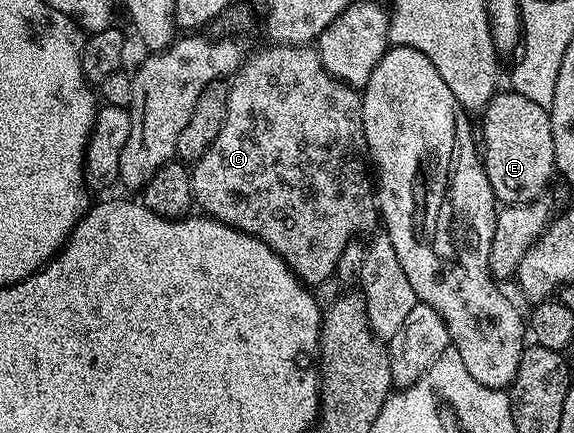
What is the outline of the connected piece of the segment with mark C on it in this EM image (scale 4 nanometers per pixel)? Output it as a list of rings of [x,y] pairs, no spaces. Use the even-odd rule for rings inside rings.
[[[269,43],[266,46],[266,49],[261,49],[258,53],[250,52],[232,78],[227,99],[227,119],[223,123],[223,131],[219,131],[215,143],[211,143],[208,151],[195,162],[191,169],[193,199],[196,208],[202,214],[214,217],[224,225],[235,227],[239,231],[267,243],[267,247],[271,247],[271,251],[275,251],[289,264],[289,270],[302,283],[314,287],[336,274],[339,255],[343,255],[343,249],[347,247],[347,243],[365,235],[361,233],[370,232],[369,234],[372,234],[379,225],[377,198],[374,186],[371,184],[369,148],[363,131],[361,93],[354,86],[344,85],[338,77],[328,73],[323,67],[321,56],[317,54],[316,48],[309,45],[278,45],[276,43]]]

